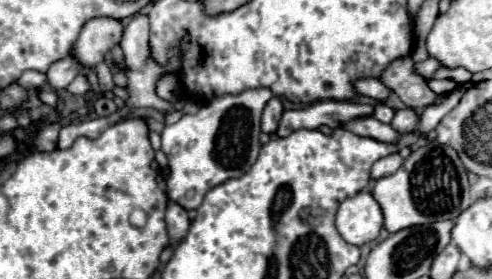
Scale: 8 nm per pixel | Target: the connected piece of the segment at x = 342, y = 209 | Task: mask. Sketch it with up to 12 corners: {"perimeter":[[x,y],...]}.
{"perimeter":[[360,191],[338,207],[336,229],[360,247],[382,229],[376,199]]}

